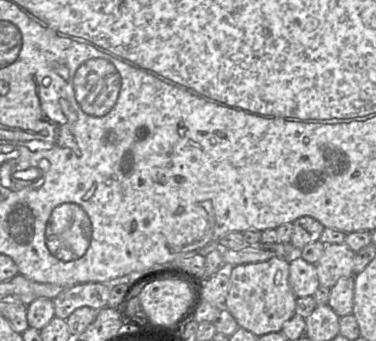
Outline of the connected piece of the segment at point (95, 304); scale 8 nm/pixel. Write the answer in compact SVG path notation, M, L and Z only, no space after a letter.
M82 283L64 288L53 300L54 314L66 320L76 309L90 307L100 310L108 305L110 285Z

